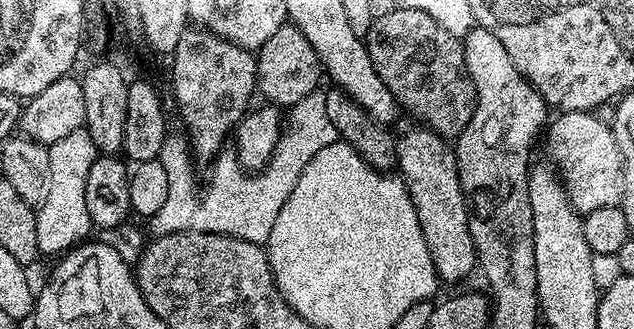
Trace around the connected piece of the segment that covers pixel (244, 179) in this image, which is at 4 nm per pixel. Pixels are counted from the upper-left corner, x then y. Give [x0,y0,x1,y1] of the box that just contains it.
[148,90,339,245]

